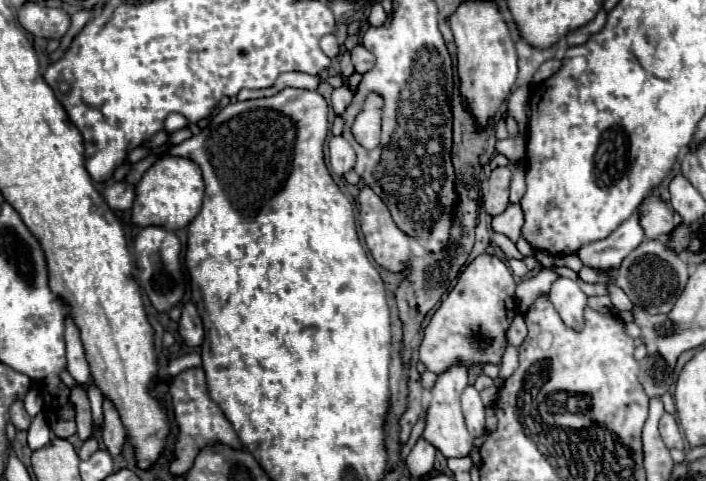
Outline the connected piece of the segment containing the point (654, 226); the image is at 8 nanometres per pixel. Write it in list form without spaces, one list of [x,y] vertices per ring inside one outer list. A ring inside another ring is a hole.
[[[656,192],[646,196],[636,212],[638,212],[640,226],[642,226],[644,234],[646,234],[646,238],[668,236],[674,230],[672,212]]]

